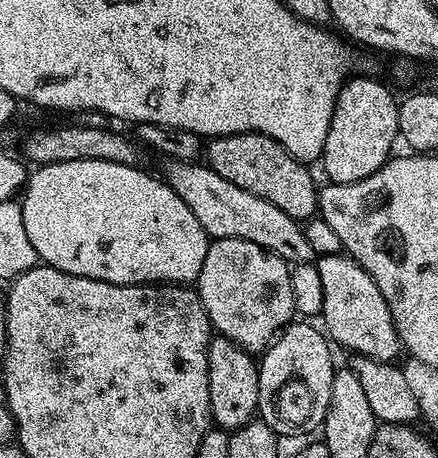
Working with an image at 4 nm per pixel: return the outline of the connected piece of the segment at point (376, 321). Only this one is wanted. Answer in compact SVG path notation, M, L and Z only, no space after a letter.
M171 160L165 165L162 173L165 183L190 207L209 239L242 238L243 241L270 249L289 264L315 263L322 278L322 328L333 345L341 344L349 348L349 353L373 356L376 360L389 362L395 361L396 355L401 355L400 335L396 332L390 306L386 306L382 290L374 286L374 278L362 270L358 261L340 252L317 256L299 221L290 218L272 202L227 181L207 164Z

